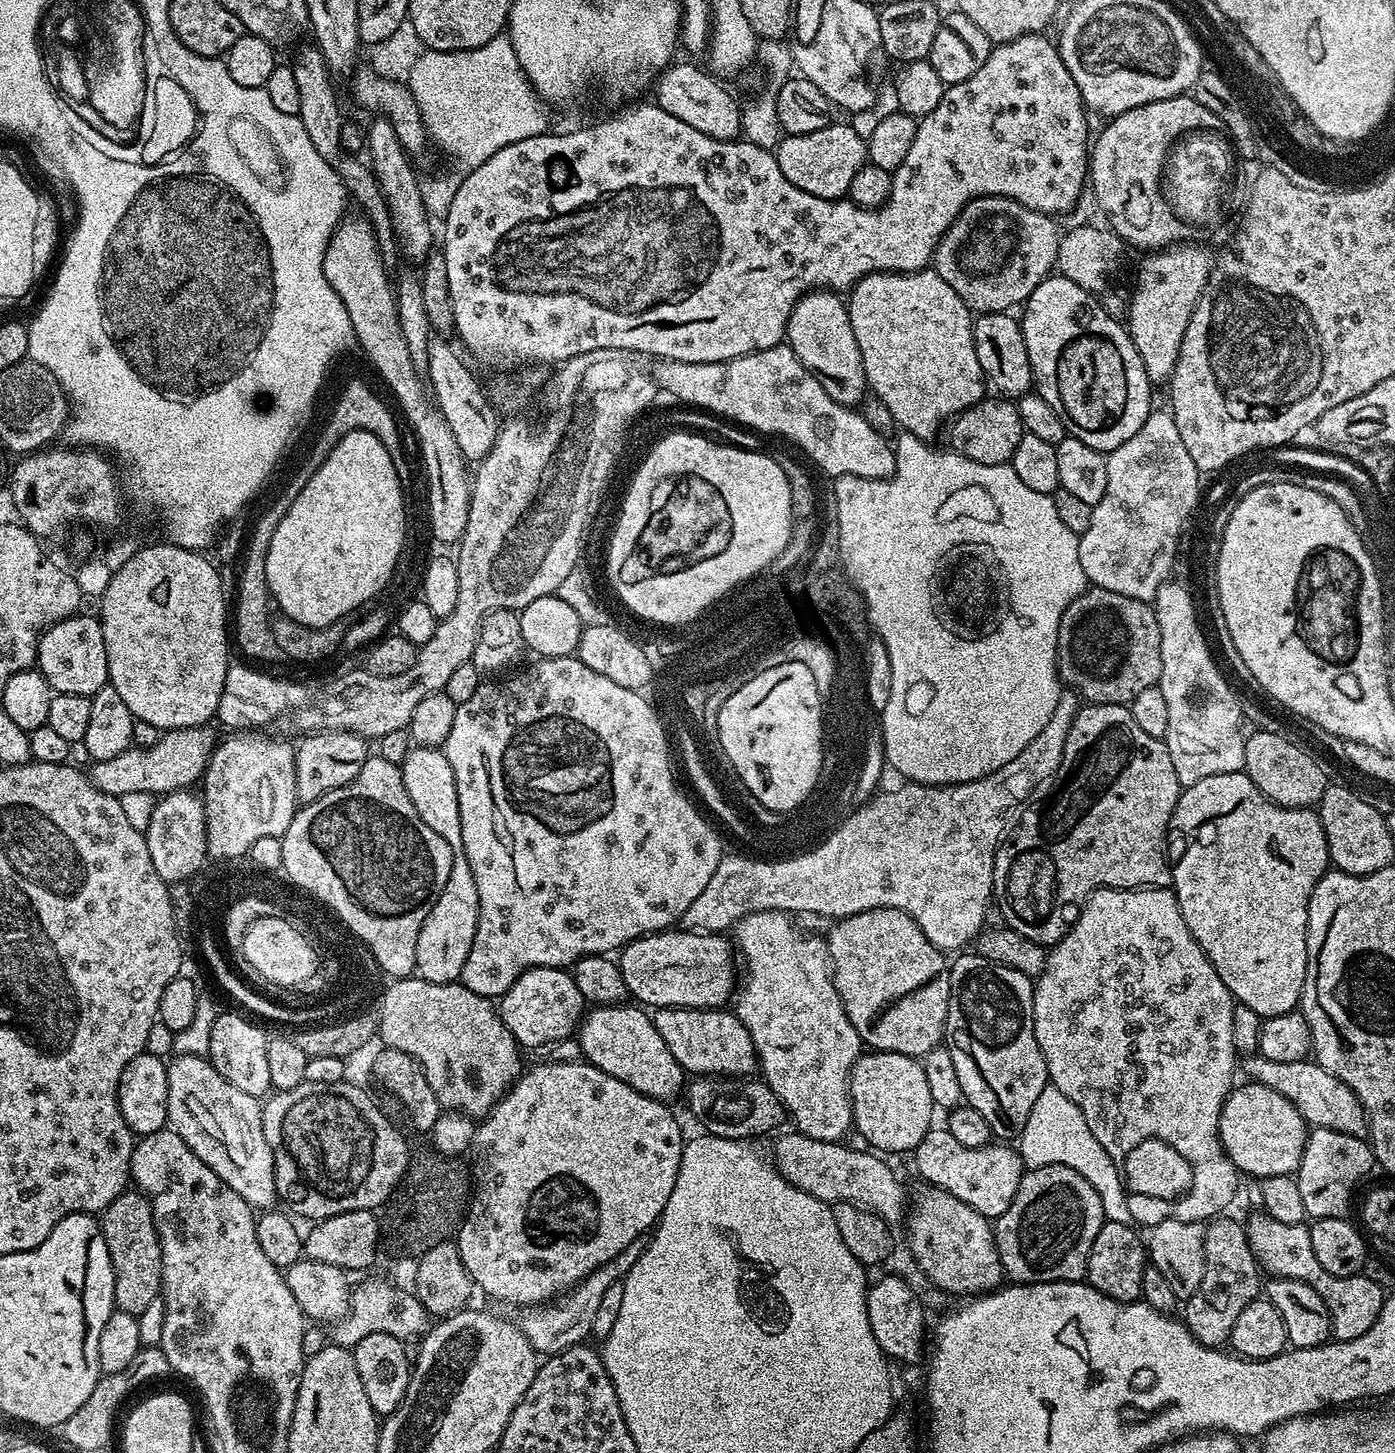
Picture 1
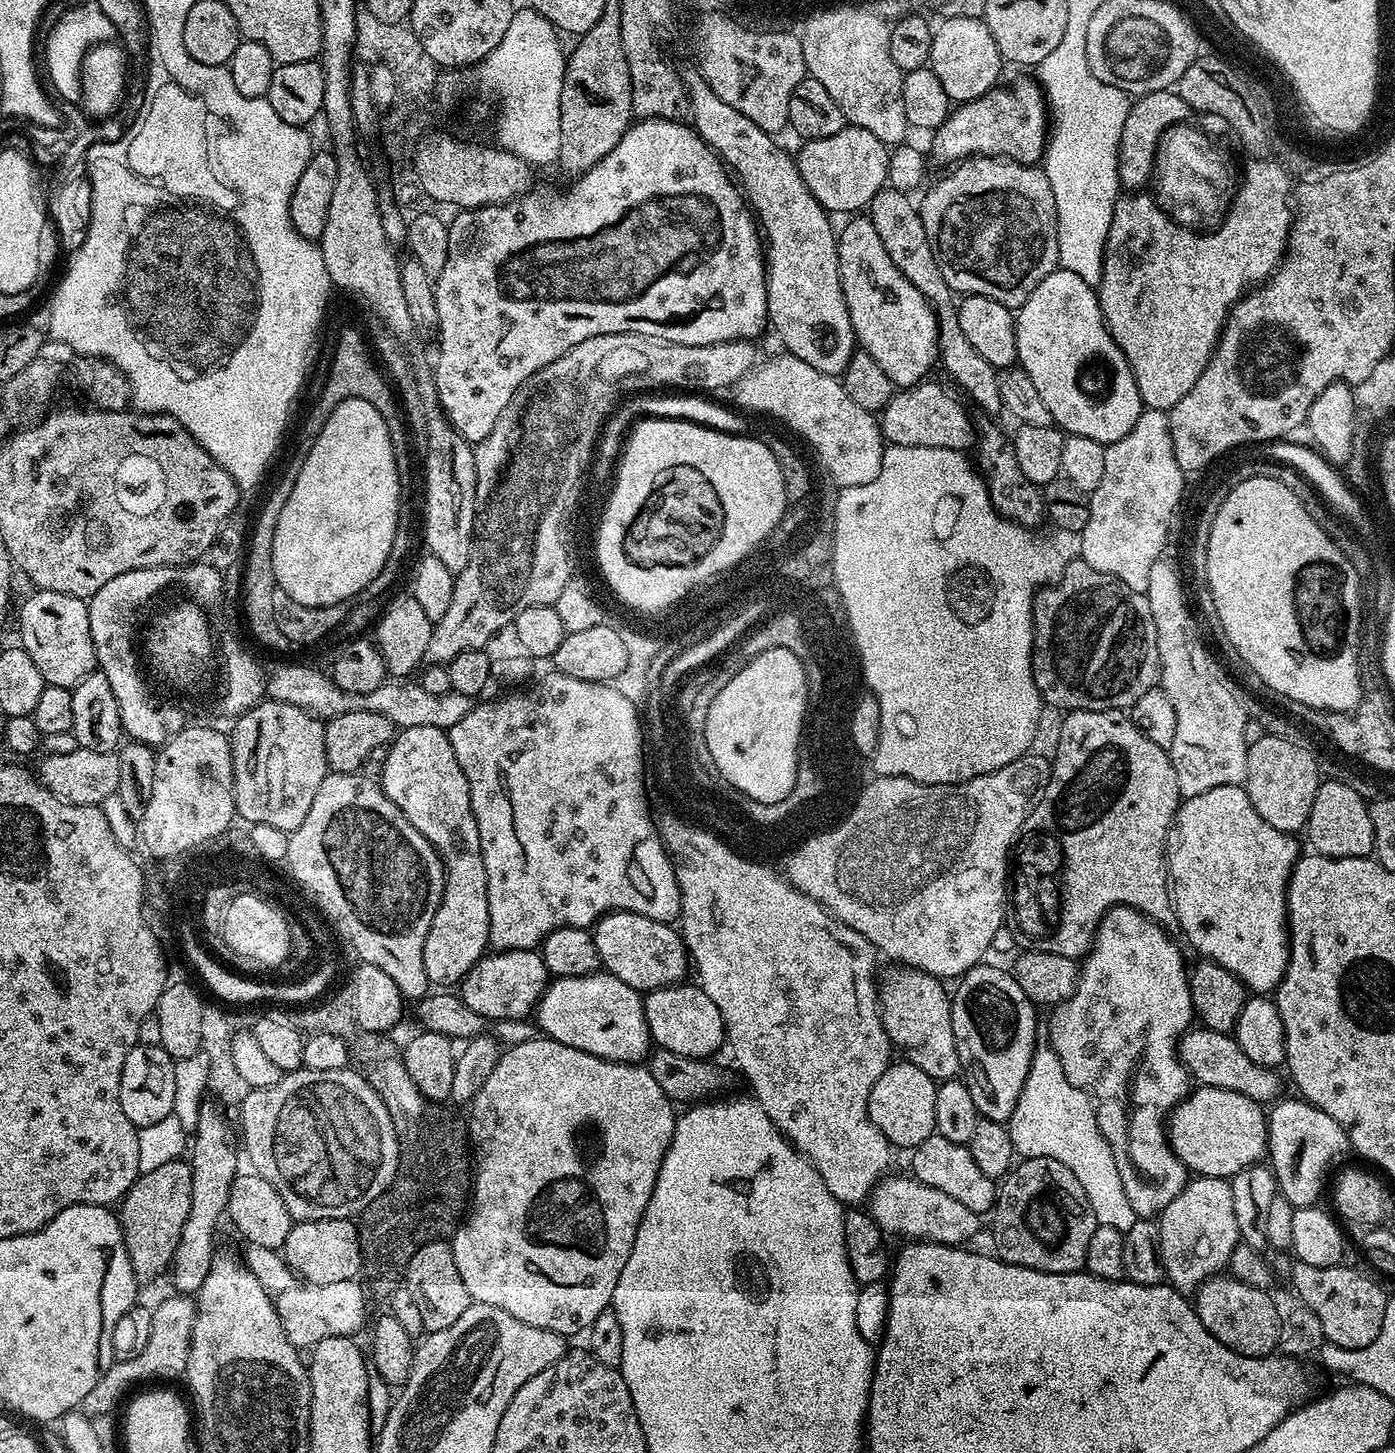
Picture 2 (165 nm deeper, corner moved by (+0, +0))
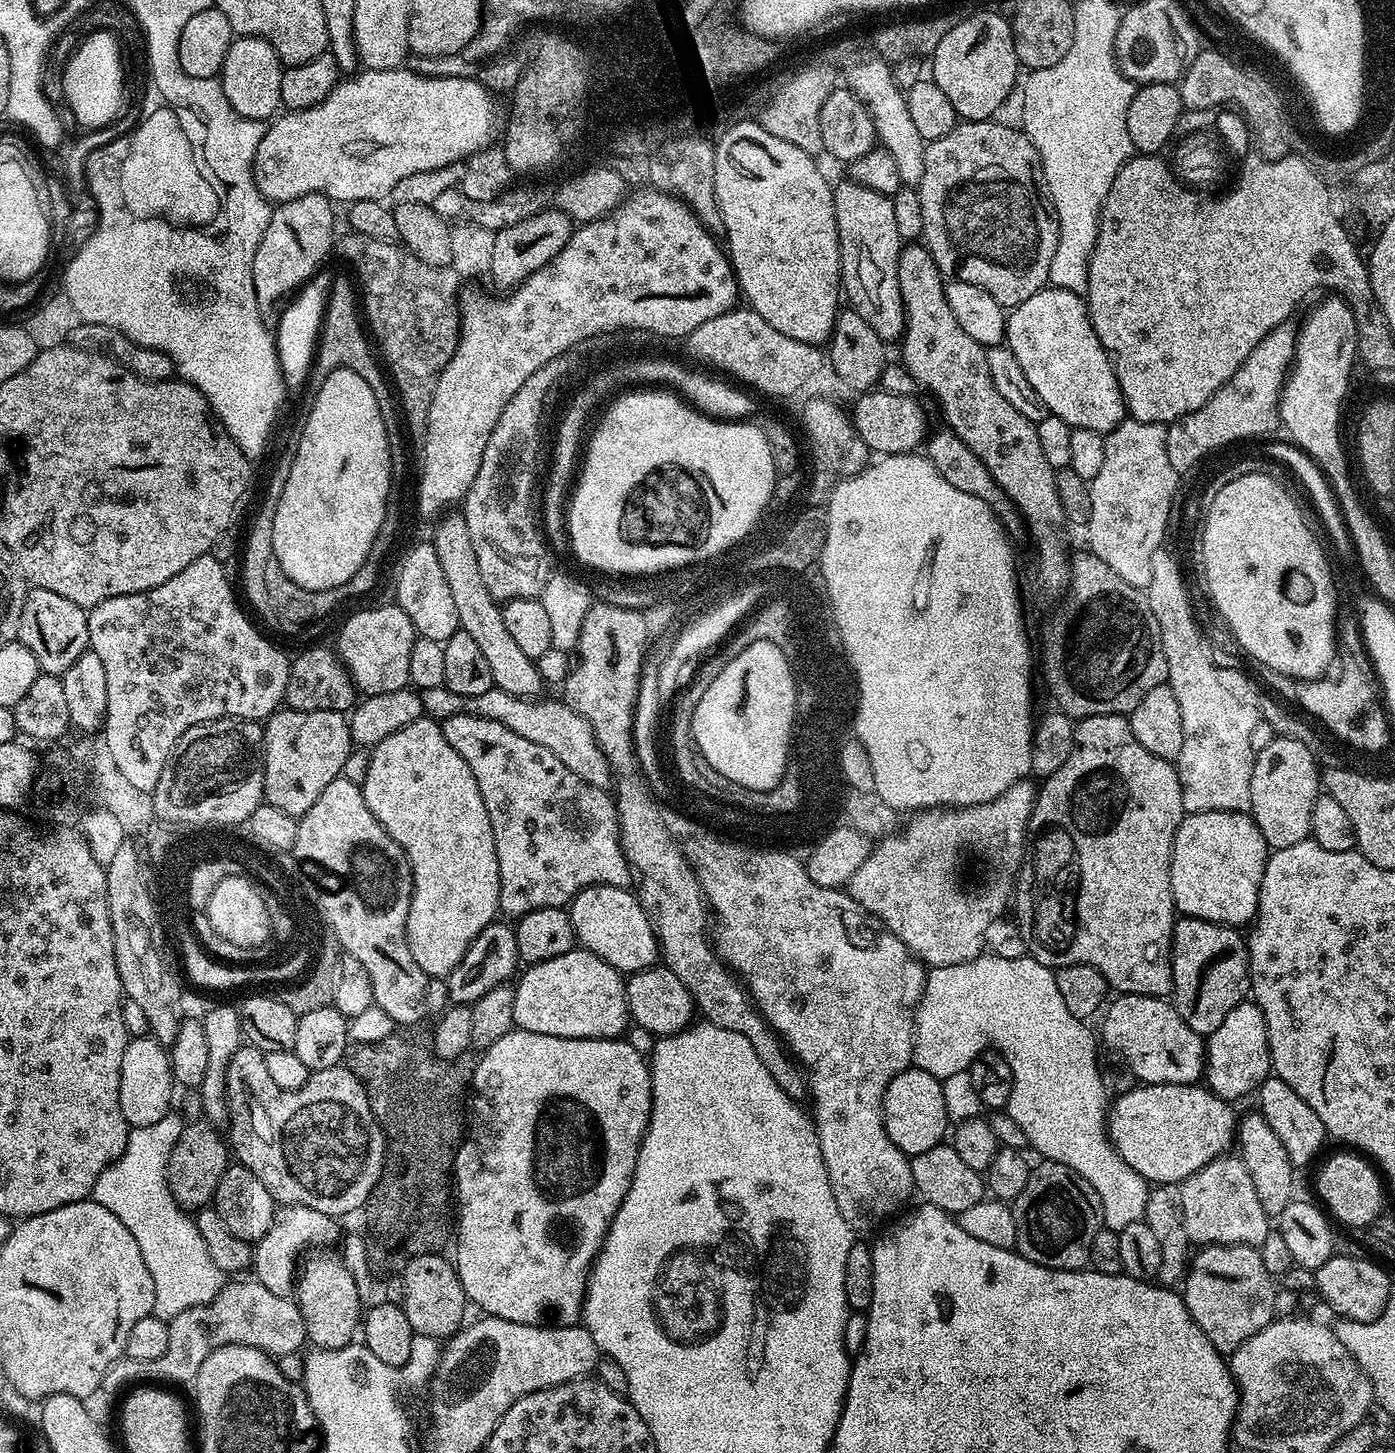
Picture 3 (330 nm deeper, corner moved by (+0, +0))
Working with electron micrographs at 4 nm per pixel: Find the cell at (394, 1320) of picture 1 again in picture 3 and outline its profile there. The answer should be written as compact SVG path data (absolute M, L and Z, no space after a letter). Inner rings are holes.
M248 1278L245 1284L225 1283L223 1290L216 1295L211 1304L202 1308L182 1310L182 1314L167 1321L167 1326L168 1345L162 1358L153 1360L121 1358L110 1366L110 1370L106 1370L106 1378L98 1382L98 1387L83 1397L86 1414L90 1414L90 1419L95 1424L108 1426L111 1422L112 1411L115 1408L117 1411L118 1401L122 1396L120 1388L127 1389L137 1382L169 1380L172 1384L184 1384L187 1380L188 1383L195 1381L202 1362L206 1362L213 1348L221 1348L227 1344L245 1344L261 1348L269 1356L277 1358L291 1352L300 1352L302 1348L300 1343L305 1343L306 1340L304 1319L297 1301L292 1298L277 1298L274 1294L270 1294L270 1290L266 1290L266 1286L256 1283L252 1278ZM275 1320L285 1324L284 1332L267 1332L268 1324L274 1323Z

